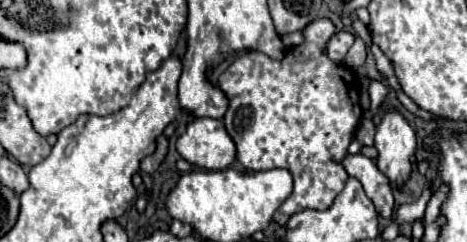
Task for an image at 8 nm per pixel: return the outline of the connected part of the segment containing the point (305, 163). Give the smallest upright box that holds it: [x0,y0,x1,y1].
[219,19,361,225]

